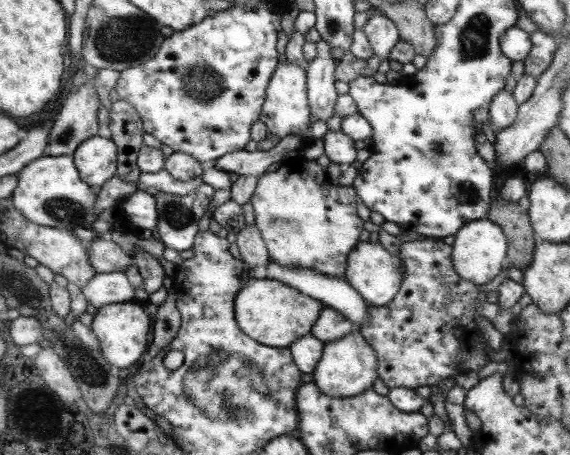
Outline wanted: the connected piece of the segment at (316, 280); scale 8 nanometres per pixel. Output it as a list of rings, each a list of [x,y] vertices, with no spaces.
[[[269,260],[266,267],[261,270],[261,275],[266,279],[272,279],[273,281],[280,281],[284,284],[294,286],[294,288],[299,289],[303,294],[321,301],[322,305],[344,314],[345,317],[353,321],[354,325],[358,328],[361,328],[362,325],[365,325],[365,321],[369,321],[370,319],[370,313],[368,313],[369,303],[366,302],[365,298],[363,298],[350,283],[347,283],[344,278],[332,278],[314,272],[313,269],[280,266],[277,262],[272,262],[271,260]]]

